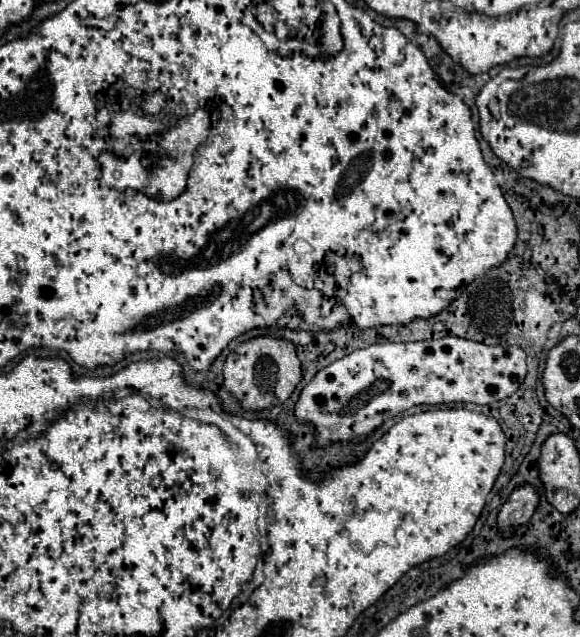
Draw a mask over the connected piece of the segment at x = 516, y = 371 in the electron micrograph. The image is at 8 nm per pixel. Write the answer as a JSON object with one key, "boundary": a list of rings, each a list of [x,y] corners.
{"boundary":[[[445,337],[435,341],[415,341],[415,343],[375,343],[367,349],[353,351],[343,359],[321,369],[301,391],[299,403],[295,405],[295,417],[303,423],[313,423],[317,431],[317,443],[329,445],[335,441],[355,439],[357,435],[367,435],[379,427],[385,419],[399,415],[415,405],[441,405],[441,403],[475,403],[487,405],[493,401],[507,399],[513,395],[527,373],[525,351],[521,347],[489,347],[459,337]]]}

